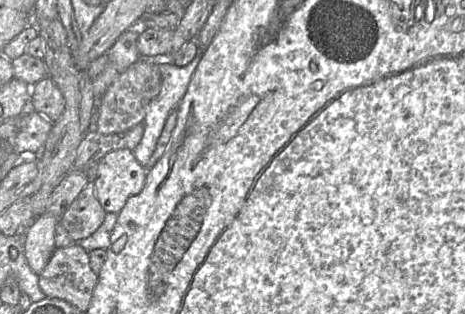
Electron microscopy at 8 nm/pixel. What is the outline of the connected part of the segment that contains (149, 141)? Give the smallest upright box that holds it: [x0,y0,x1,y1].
[132,46,204,167]

